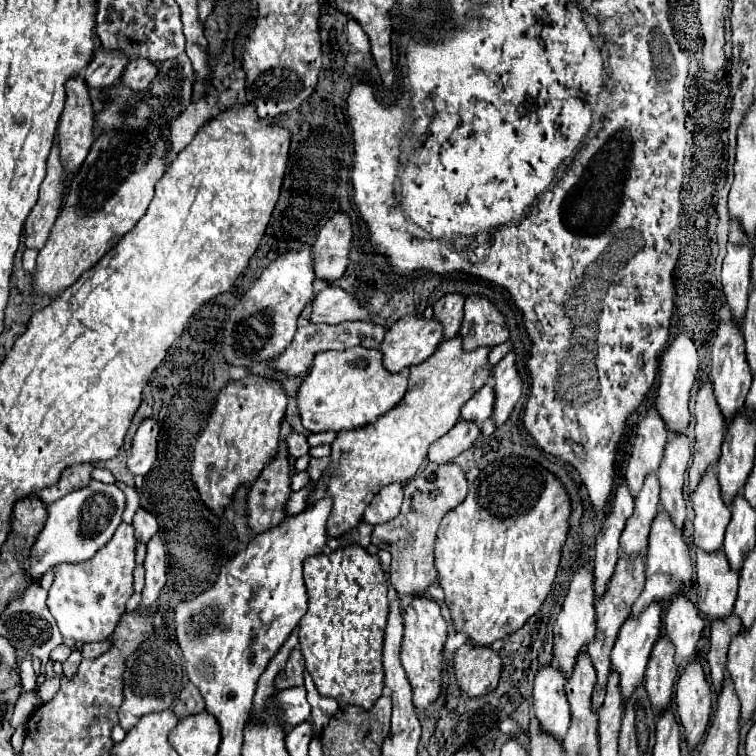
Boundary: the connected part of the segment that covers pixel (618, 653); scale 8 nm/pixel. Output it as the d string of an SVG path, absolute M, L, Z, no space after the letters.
M657 601L651 603L647 609L643 609L639 615L631 615L621 625L615 647L611 651L611 663L613 663L613 669L619 671L619 675L621 675L623 701L627 701L627 697L631 697L631 691L643 681L651 649L653 649L655 641L659 639L659 629L661 629L661 603L657 603Z

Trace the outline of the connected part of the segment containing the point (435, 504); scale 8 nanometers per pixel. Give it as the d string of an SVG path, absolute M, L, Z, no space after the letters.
M429 463L419 475L415 475L415 479L403 485L405 499L397 519L373 529L371 543L391 553L389 581L393 583L401 603L409 603L411 597L423 593L427 585L437 581L437 571L433 563L437 527L445 517L445 513L455 509L465 499L467 491L469 491L469 483L459 465L445 463L435 467L435 463Z

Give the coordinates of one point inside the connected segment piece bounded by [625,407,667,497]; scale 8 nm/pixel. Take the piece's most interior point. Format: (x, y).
(651, 434)

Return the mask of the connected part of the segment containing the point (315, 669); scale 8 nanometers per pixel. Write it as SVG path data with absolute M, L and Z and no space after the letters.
M359 545L333 551L329 557L319 553L303 563L303 577L309 593L309 609L299 621L299 645L305 657L305 667L311 673L317 691L325 697L335 697L347 705L359 705L371 709L383 691L383 665L381 665L381 643L383 627L387 623L389 599L385 575L377 555L369 555Z

